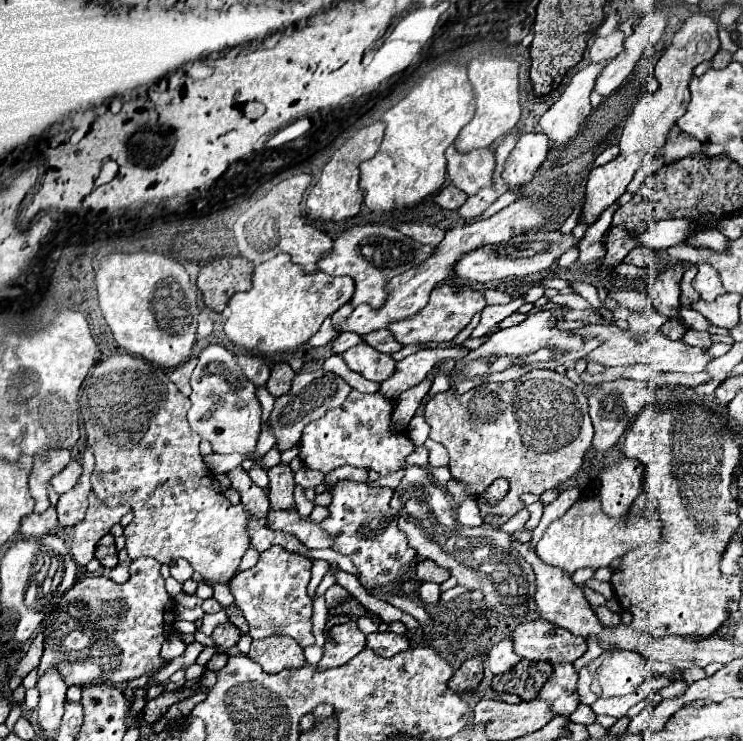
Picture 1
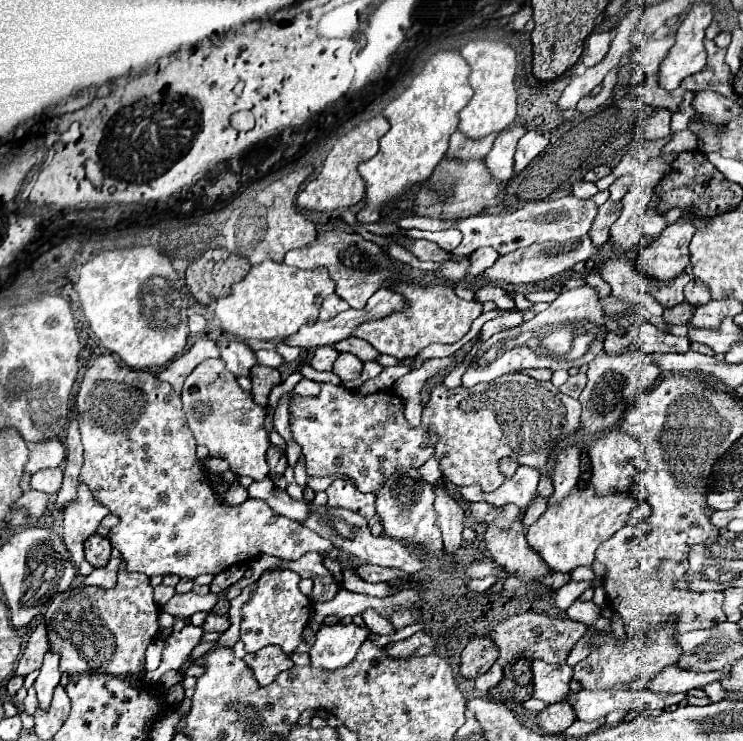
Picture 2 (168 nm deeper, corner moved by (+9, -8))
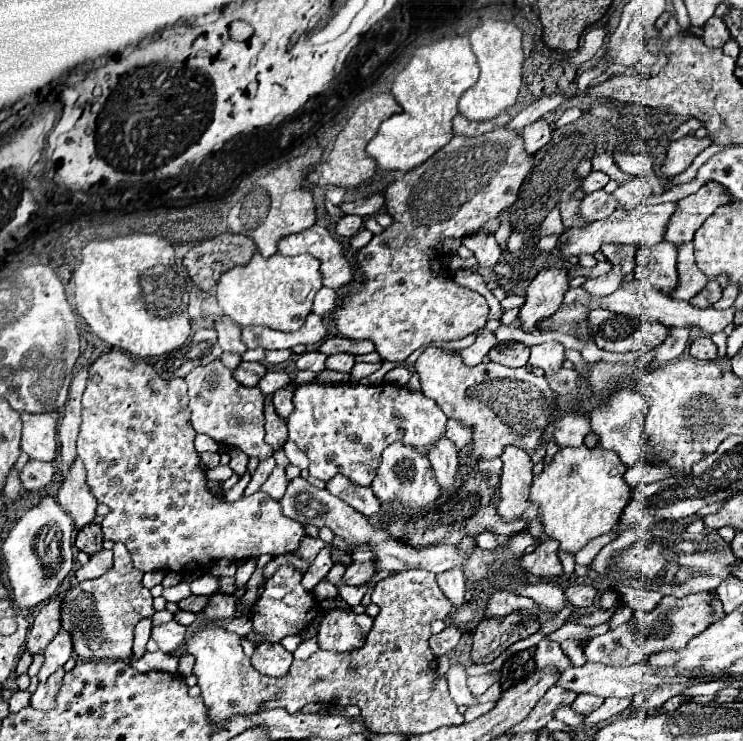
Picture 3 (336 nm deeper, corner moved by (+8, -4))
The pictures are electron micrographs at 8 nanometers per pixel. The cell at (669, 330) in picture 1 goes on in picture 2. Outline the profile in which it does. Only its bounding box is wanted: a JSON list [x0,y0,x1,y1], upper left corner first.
[664,302,696,324]

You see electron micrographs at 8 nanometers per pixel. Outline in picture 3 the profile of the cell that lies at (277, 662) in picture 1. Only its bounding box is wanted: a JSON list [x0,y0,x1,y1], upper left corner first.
[251,642,293,676]

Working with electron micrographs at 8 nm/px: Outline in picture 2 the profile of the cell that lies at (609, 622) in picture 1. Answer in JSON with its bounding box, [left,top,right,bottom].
[566,600,600,626]

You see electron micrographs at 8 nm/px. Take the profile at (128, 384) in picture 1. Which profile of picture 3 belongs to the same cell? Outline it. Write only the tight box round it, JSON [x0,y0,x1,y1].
[77,350,305,574]

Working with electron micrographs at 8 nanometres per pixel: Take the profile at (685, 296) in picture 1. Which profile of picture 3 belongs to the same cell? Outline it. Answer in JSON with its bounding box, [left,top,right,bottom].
[635,242,679,292]

